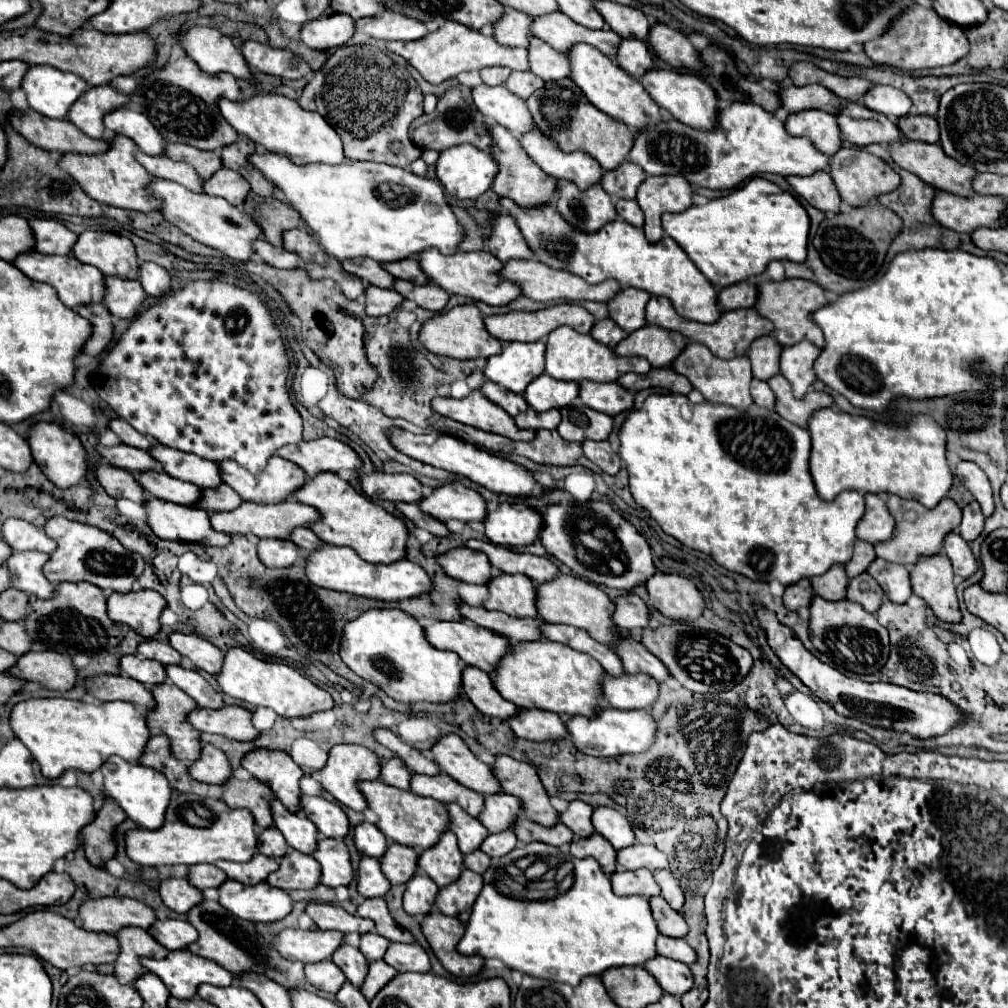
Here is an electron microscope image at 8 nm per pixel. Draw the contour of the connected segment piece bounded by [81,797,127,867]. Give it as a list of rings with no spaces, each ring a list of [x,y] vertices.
[[[103,799],[101,809],[95,813],[93,823],[85,825],[81,829],[83,845],[87,859],[95,867],[103,867],[103,861],[111,859],[115,855],[115,843],[113,843],[113,829],[125,819],[127,815],[113,803],[113,799]]]

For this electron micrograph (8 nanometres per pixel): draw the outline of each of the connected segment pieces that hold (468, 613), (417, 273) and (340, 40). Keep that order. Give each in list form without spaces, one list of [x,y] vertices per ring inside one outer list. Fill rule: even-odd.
[[[461,605],[461,615],[485,629],[491,629],[503,637],[507,637],[513,643],[521,643],[521,641],[541,641],[541,623],[545,623],[541,617],[535,619],[517,619],[517,617],[509,617],[505,613],[497,613],[497,611],[487,611],[483,607],[469,607],[469,605]]]
[[[417,257],[401,259],[401,263],[381,263],[381,267],[385,267],[385,271],[393,273],[395,279],[413,281],[413,283],[417,283],[417,285],[425,285],[425,283],[427,283],[427,277],[425,277],[423,271],[419,269]]]
[[[331,13],[323,19],[313,19],[301,25],[301,41],[311,49],[335,49],[345,45],[355,31],[351,15]]]

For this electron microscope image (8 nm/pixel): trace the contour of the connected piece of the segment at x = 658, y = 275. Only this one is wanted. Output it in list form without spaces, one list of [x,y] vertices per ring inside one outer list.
[[[501,199],[501,205],[509,211],[509,215],[515,217],[521,235],[525,237],[537,261],[553,269],[579,275],[587,283],[615,279],[621,287],[643,289],[653,297],[669,297],[673,309],[689,321],[713,323],[721,315],[717,309],[717,291],[669,235],[657,243],[649,243],[643,235],[643,229],[633,227],[621,219],[609,221],[595,233],[585,233],[565,221],[553,203],[531,209],[517,207],[517,203],[511,199]]]

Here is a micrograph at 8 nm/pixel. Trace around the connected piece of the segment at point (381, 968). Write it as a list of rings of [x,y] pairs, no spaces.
[[[373,961],[373,963],[369,963],[369,973],[367,973],[367,977],[365,977],[363,985],[361,985],[361,993],[365,995],[367,1001],[371,1001],[377,995],[377,991],[389,979],[393,979],[395,975],[397,975],[397,971],[391,965],[387,965],[385,961]]]

